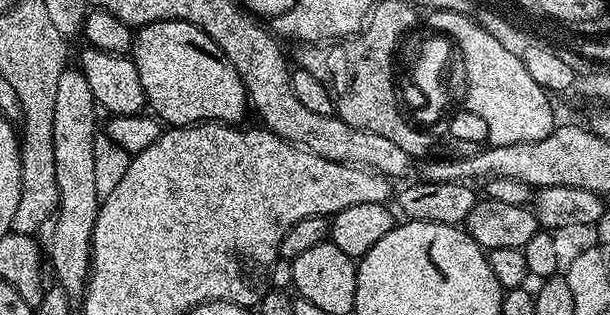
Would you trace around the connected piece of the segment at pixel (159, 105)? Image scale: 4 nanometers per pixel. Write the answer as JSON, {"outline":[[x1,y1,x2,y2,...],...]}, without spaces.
{"outline":[[158,20,142,25,134,33,129,55,137,66,147,104,164,120,164,125,186,126,200,122,218,122,235,126,249,112,247,91,237,70,227,61,217,42,213,42,209,34,187,20]]}

